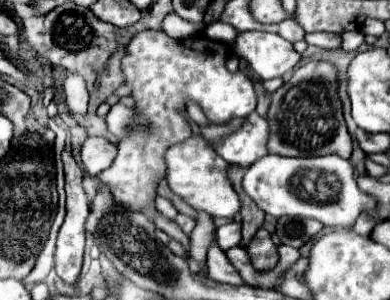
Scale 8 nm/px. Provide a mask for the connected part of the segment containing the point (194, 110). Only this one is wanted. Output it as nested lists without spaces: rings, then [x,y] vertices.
[[[187,101],[185,103],[185,107],[187,107],[187,113],[189,113],[189,117],[195,121],[195,123],[207,123],[207,117],[203,115],[203,111],[201,111],[201,107],[195,103],[195,101]]]

